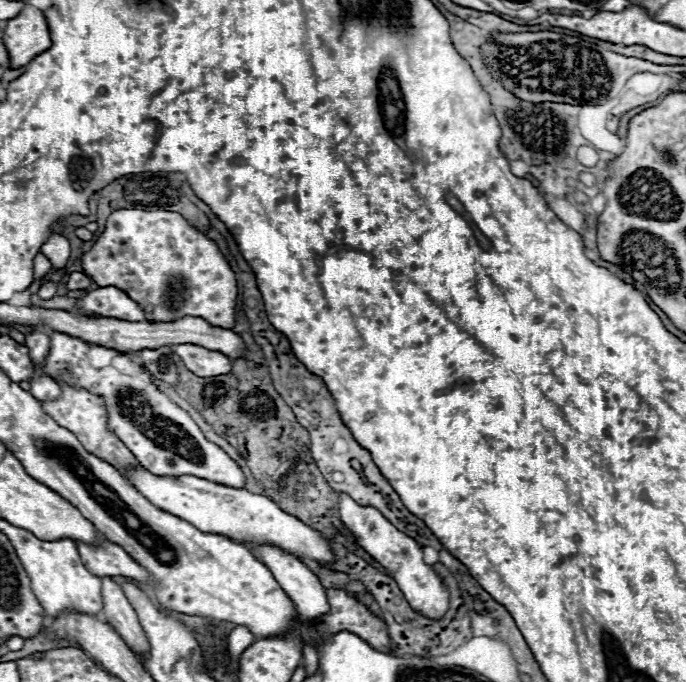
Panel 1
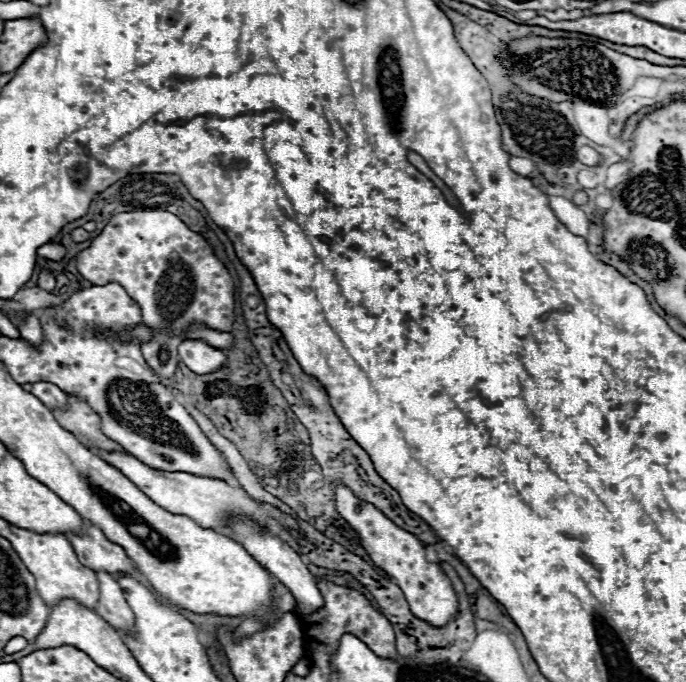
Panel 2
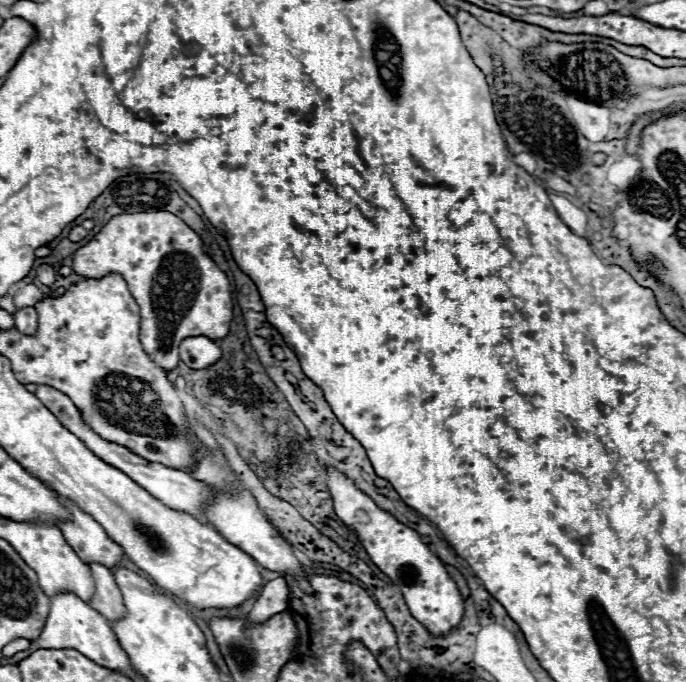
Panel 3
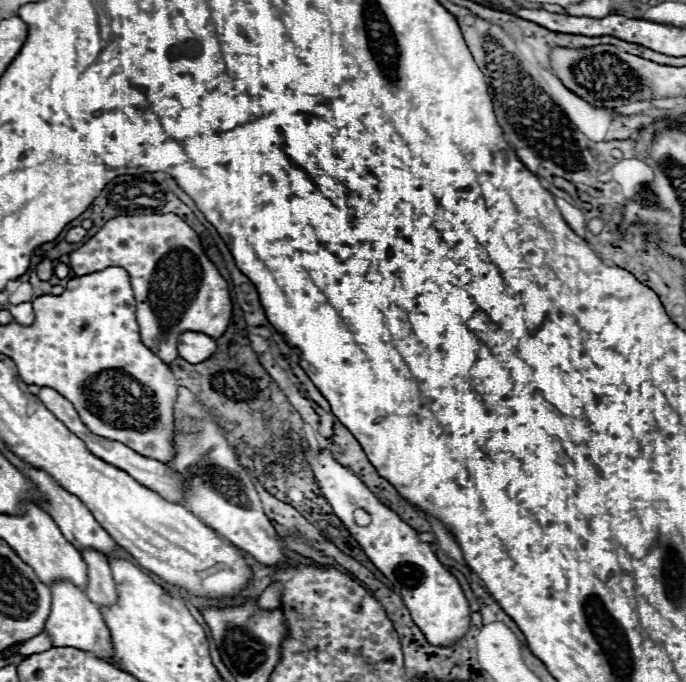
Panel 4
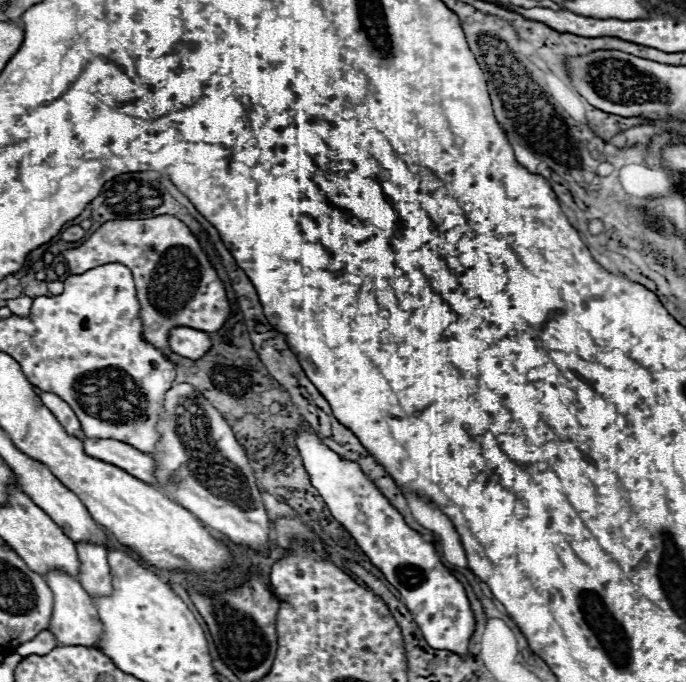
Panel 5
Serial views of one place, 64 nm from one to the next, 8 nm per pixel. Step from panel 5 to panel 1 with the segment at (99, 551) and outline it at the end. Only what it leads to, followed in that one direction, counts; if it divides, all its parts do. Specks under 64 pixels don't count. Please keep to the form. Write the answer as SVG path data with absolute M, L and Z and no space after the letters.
M108 576L102 578L102 600L102 612L108 624L120 634L120 638L132 648L136 656L146 656L146 652L150 652L150 644L146 640L146 634L142 632L142 626L138 624L138 614L124 596L122 588Z

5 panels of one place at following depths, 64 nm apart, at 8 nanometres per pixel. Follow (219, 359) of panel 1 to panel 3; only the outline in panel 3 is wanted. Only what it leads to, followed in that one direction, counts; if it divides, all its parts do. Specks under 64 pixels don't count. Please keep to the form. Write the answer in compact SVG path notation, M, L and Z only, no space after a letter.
M190 336L180 344L180 358L190 368L208 368L222 356L220 346L206 336Z

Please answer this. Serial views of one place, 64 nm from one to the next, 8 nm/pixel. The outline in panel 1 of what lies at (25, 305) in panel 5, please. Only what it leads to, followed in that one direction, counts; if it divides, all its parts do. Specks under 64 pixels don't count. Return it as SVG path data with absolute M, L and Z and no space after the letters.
M34 328L34 332L26 334L26 346L30 350L30 358L34 360L34 364L42 368L50 350L50 336L44 330Z

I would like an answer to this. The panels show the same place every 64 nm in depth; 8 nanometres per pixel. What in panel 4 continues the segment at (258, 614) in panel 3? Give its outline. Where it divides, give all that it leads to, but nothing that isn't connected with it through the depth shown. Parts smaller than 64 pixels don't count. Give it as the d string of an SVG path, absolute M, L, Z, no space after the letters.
M272 582L258 598L260 610L278 610L282 606L282 584Z

